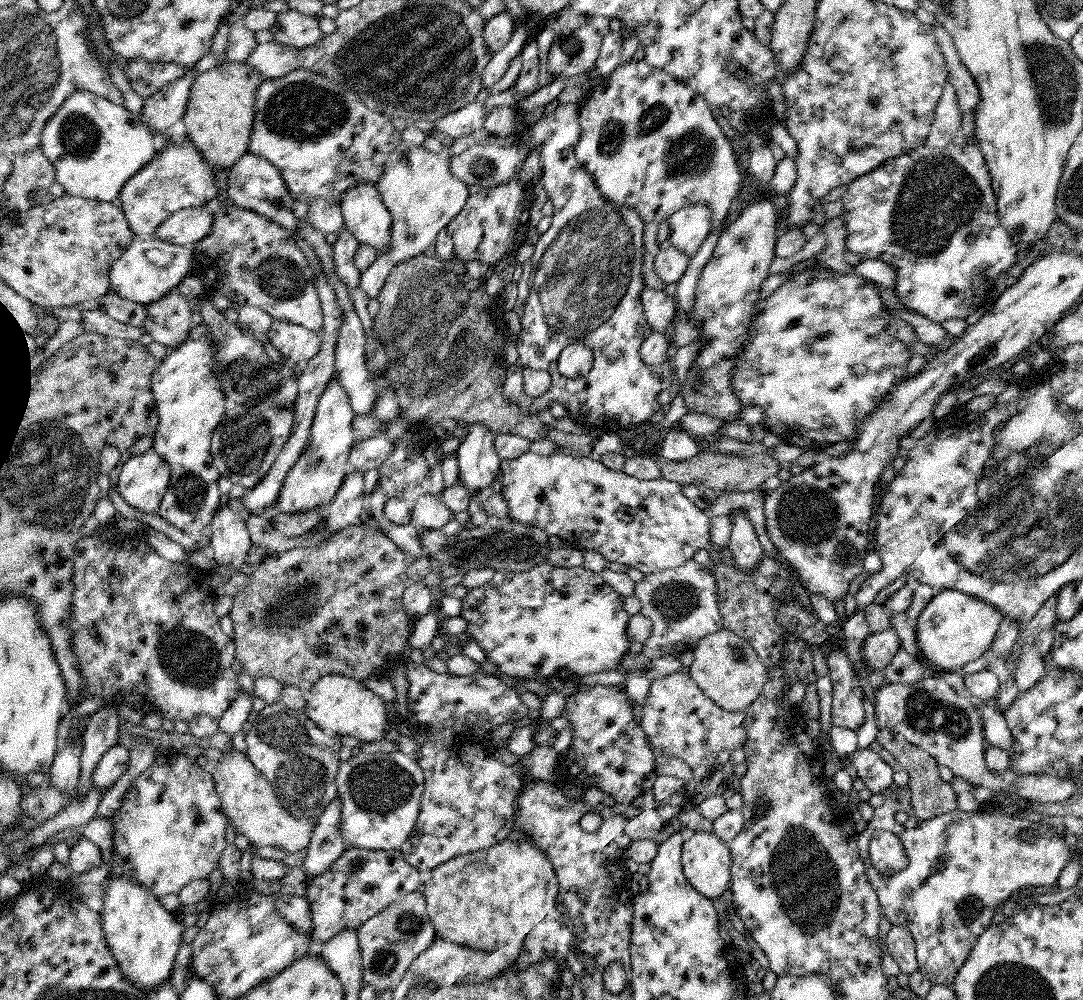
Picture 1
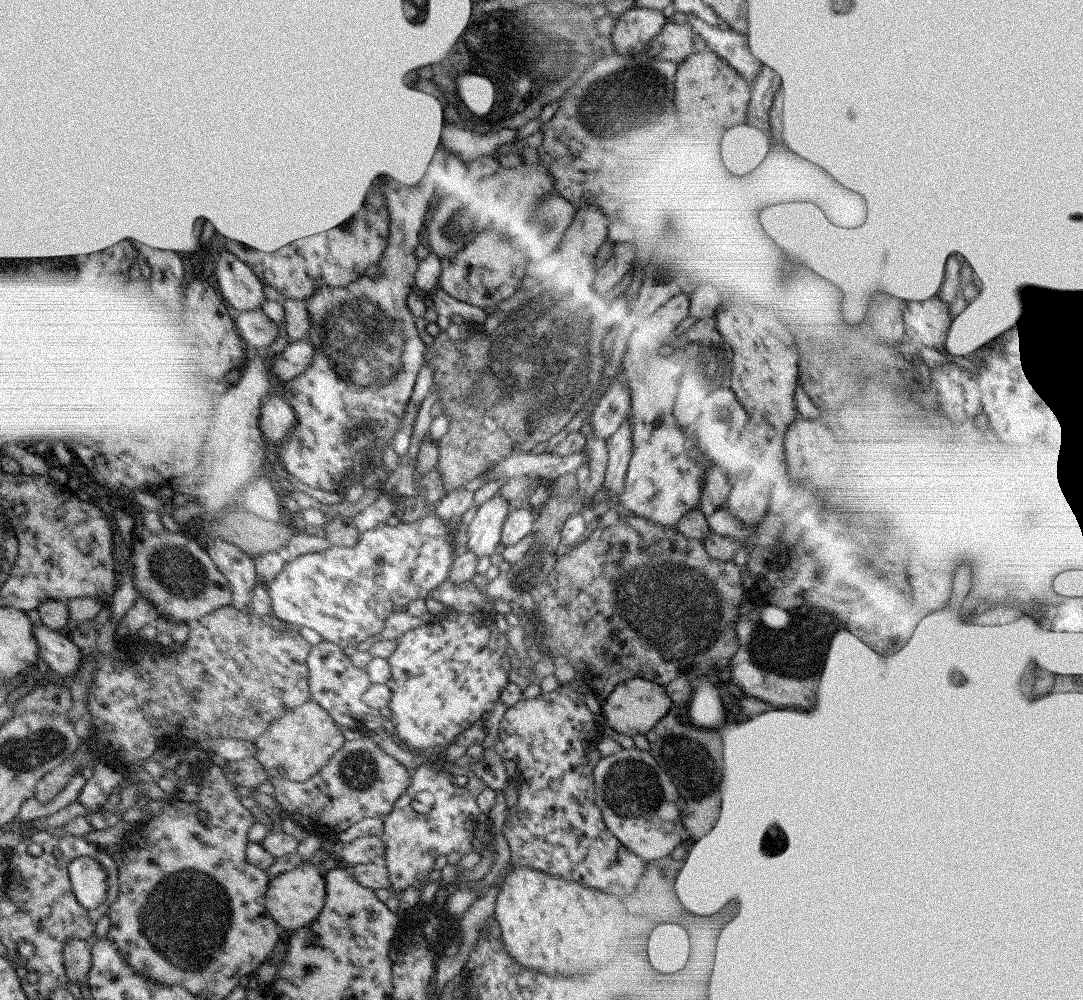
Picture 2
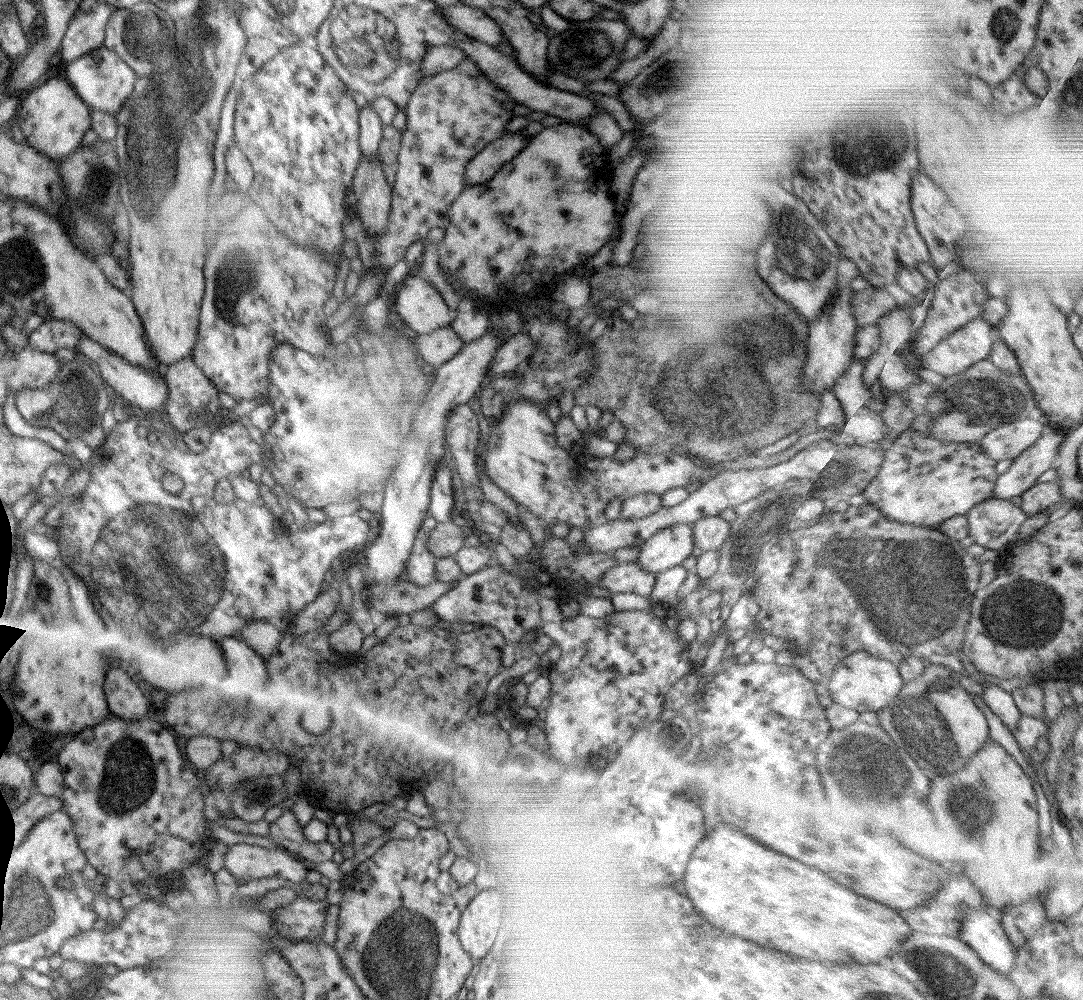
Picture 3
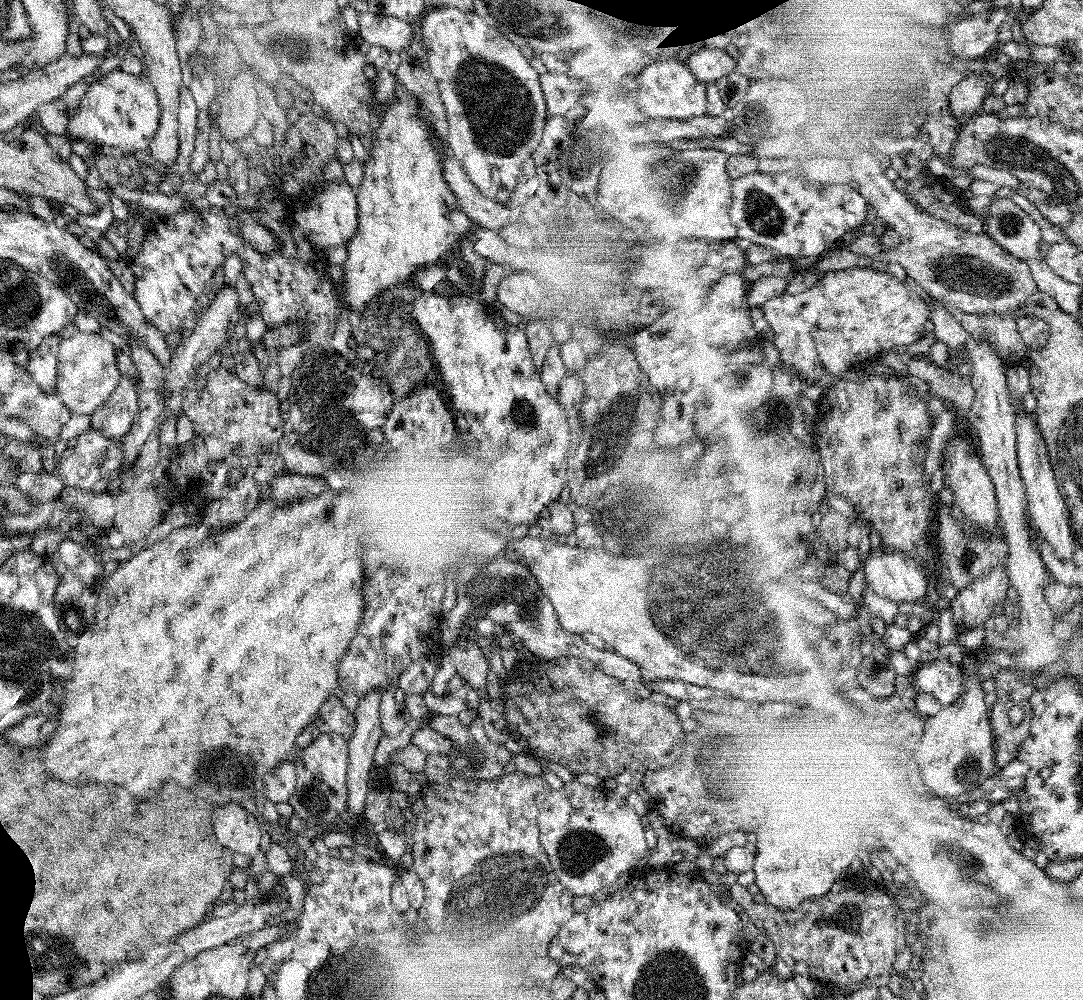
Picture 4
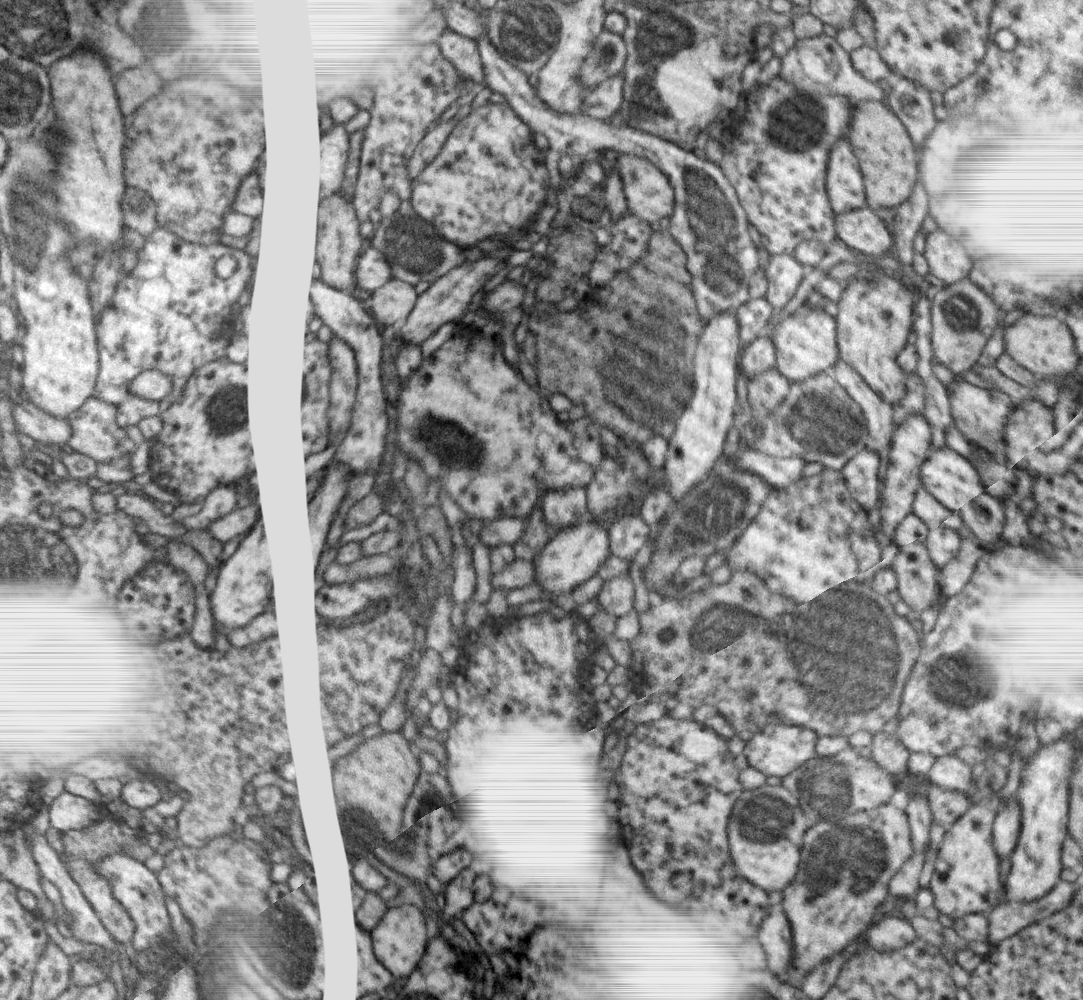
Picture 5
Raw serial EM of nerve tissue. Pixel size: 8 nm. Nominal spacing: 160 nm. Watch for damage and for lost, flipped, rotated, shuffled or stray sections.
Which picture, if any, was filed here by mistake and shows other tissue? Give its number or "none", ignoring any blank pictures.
4

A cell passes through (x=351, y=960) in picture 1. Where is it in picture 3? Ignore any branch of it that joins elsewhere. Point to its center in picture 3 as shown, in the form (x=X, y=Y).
(x=982, y=932)

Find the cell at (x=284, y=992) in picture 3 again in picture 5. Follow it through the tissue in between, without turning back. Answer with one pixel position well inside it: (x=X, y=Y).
(x=85, y=847)

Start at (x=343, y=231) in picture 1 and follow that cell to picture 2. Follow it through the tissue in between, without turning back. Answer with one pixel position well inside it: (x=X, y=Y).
(x=623, y=254)

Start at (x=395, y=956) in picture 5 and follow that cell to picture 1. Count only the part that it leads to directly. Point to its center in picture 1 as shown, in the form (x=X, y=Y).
(x=705, y=862)

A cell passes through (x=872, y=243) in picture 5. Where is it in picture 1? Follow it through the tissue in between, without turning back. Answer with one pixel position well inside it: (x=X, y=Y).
(x=187, y=226)

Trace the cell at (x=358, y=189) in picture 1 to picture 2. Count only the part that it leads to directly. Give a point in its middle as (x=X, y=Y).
(x=586, y=234)

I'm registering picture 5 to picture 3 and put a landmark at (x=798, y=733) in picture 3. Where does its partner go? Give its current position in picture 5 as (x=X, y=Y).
(x=713, y=794)

